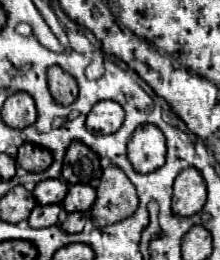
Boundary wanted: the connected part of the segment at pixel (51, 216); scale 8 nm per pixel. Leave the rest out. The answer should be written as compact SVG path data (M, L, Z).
M36 205L28 217L28 223L32 227L52 227L58 223L60 207L58 205Z

